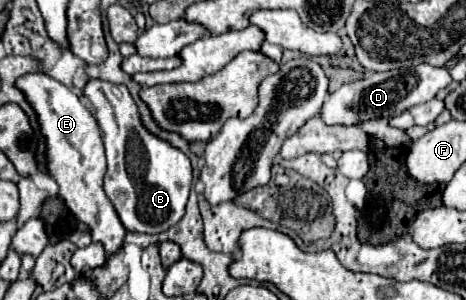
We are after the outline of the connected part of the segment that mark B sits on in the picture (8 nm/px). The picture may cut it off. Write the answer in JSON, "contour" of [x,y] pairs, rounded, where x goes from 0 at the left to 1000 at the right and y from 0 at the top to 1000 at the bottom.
{"contour":[[[193,267],[176,320],[189,333],[219,433],[232,567],[223,627],[275,773],[343,780],[382,747],[395,720],[412,620],[412,553],[399,513],[361,473],[326,453],[300,407],[296,360],[270,287]]]}

